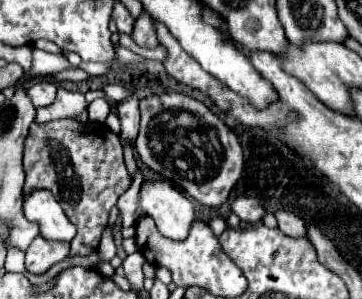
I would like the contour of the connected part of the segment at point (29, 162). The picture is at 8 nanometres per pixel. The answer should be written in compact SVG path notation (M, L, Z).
M57 120L53 124L33 124L23 148L25 194L47 188L63 206L67 218L75 224L77 236L71 240L69 256L89 256L97 250L109 212L117 198L131 186L123 162L121 140L105 124Z

